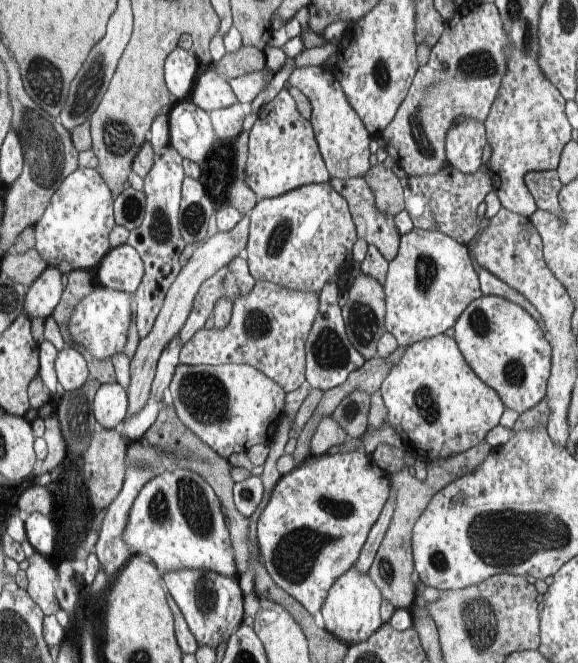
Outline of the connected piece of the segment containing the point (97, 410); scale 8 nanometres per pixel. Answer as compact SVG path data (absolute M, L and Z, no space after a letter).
M118 382L100 385L92 403L92 414L98 427L121 427L127 416L127 405L127 392Z

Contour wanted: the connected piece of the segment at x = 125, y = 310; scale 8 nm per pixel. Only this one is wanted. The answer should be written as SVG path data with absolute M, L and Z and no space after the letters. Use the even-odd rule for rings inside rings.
M95 284L92 292L82 298L82 302L74 308L70 322L67 324L72 340L84 346L94 358L108 360L124 351L126 338L132 326L132 300L127 292L118 292Z

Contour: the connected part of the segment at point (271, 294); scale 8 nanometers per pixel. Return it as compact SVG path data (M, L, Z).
M258 280L249 294L233 302L230 322L222 330L202 328L182 345L179 364L247 364L275 379L286 394L294 392L307 380L307 340L318 313L316 292L288 290Z

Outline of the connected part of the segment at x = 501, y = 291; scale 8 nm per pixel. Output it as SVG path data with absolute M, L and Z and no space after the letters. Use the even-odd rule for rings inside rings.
M480 268L479 283L480 290L483 291L484 295L496 295L507 298L510 302L515 302L518 306L523 306L524 310L527 310L528 314L531 314L532 318L535 318L536 322L539 322L540 328L546 330L540 312L538 312L538 310L530 304L530 301L526 300L526 297L523 294L520 294L518 290L510 288L508 284L502 282L499 278L496 278L494 274L490 274L490 272L484 270L484 268Z

